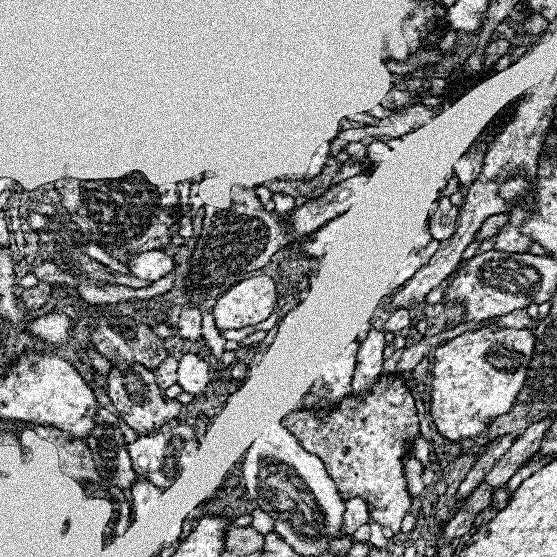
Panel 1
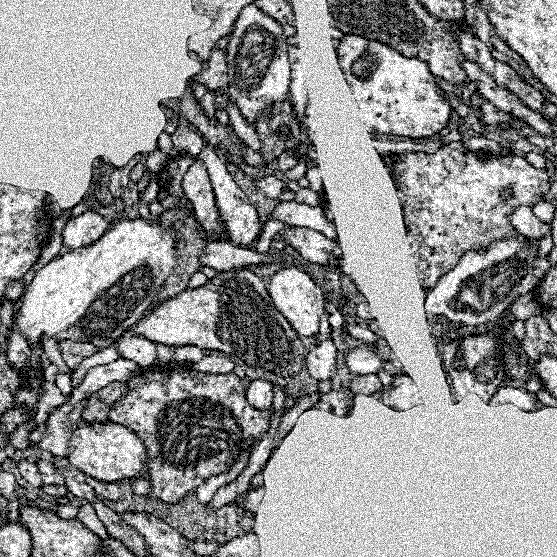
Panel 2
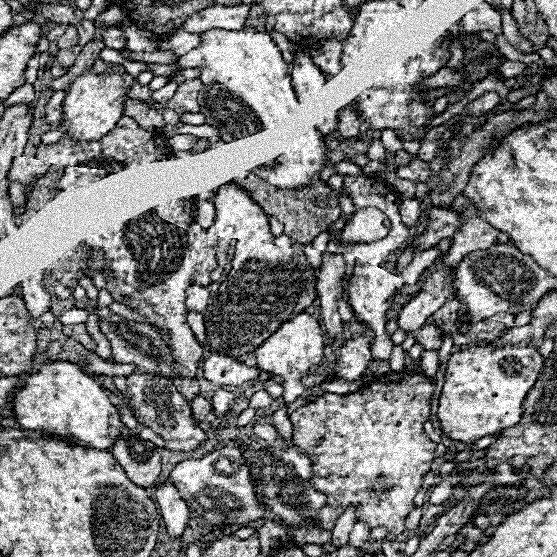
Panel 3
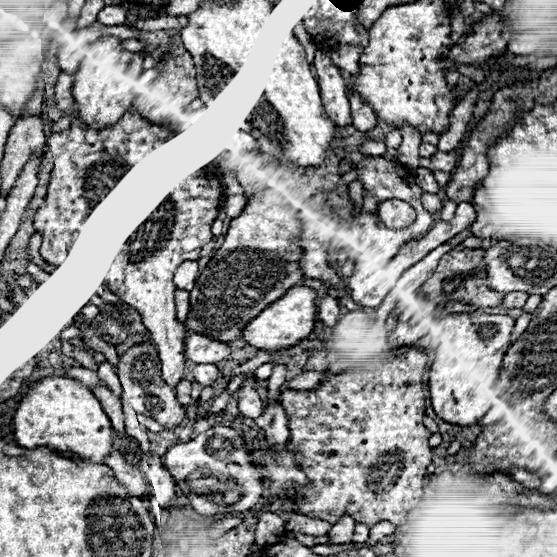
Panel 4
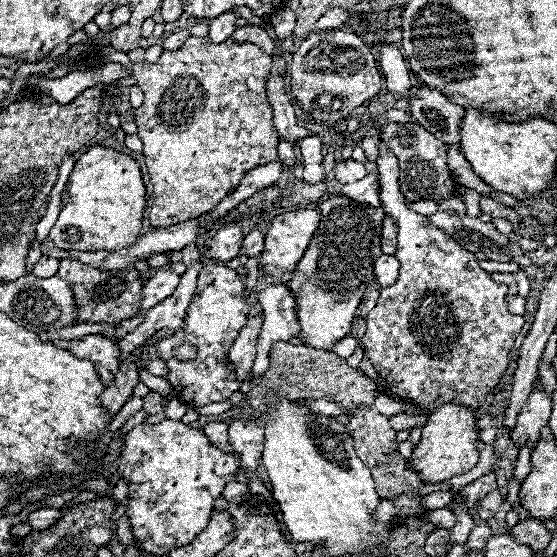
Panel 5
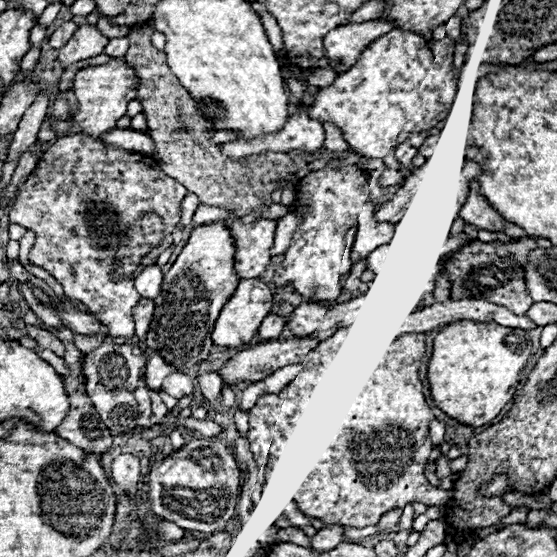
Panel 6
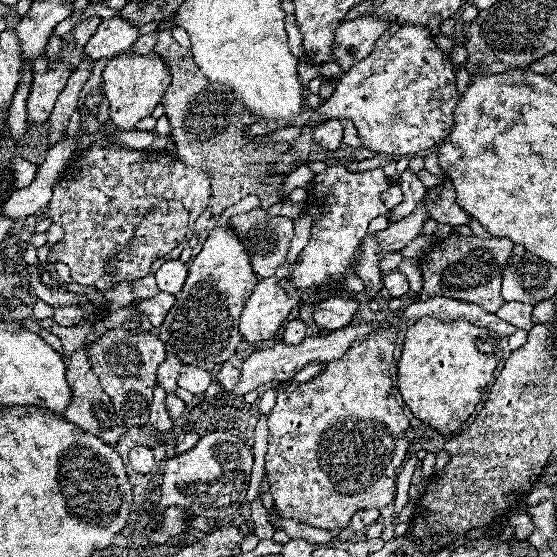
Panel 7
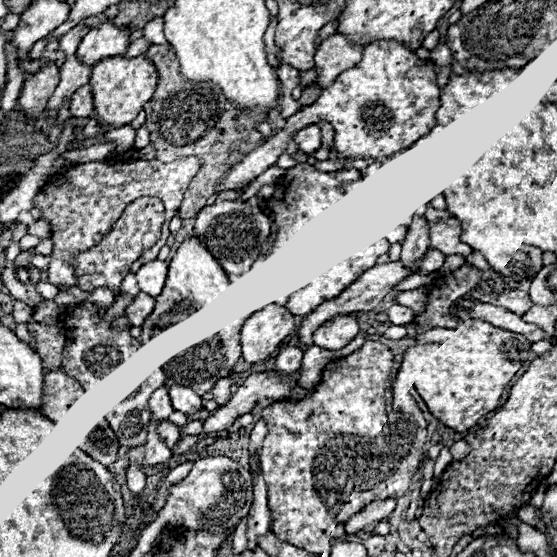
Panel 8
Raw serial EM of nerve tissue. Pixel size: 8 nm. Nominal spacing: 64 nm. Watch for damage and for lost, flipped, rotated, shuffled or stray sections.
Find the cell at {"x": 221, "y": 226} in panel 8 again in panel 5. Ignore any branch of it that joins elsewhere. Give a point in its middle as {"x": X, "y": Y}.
{"x": 277, "y": 302}

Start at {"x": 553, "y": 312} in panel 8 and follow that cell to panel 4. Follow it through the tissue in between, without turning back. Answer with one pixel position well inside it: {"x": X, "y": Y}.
{"x": 513, "y": 301}

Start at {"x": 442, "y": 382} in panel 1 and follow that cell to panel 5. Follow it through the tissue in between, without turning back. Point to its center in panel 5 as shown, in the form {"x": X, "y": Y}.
{"x": 103, "y": 202}

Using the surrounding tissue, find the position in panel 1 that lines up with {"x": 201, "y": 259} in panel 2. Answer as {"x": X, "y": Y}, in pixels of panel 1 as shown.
{"x": 282, "y": 200}

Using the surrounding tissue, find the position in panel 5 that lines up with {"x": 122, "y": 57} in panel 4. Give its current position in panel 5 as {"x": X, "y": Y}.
{"x": 426, "y": 459}

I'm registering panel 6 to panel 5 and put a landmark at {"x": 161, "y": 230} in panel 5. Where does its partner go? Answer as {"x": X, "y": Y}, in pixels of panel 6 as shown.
{"x": 417, "y": 335}

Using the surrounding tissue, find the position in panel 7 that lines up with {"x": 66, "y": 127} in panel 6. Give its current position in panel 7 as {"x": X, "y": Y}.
{"x": 94, "y": 126}

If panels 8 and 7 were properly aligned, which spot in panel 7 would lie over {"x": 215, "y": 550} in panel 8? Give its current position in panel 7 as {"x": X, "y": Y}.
{"x": 218, "y": 528}

